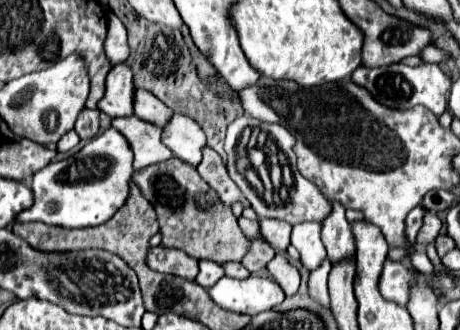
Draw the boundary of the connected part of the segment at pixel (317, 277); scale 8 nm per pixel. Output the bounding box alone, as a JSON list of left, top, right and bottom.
[309,260,331,308]

